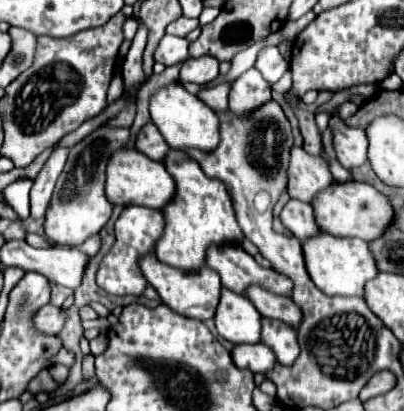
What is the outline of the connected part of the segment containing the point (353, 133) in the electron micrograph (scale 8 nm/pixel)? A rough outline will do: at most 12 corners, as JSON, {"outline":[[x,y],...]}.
{"outline":[[331,116],[333,148],[345,168],[367,162],[367,136]]}

